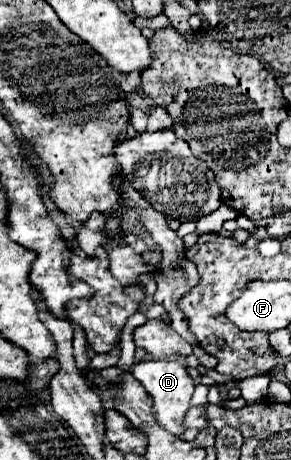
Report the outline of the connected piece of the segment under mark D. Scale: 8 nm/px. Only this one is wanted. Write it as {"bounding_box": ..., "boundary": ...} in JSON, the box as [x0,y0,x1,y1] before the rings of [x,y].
{"bounding_box":[133,361,195,435],"boundary":[[[143,361],[133,365],[133,377],[147,389],[147,393],[153,397],[153,411],[161,427],[165,427],[173,435],[183,435],[183,419],[191,407],[191,397],[195,389],[195,381],[191,379],[185,365],[179,361]]]}

